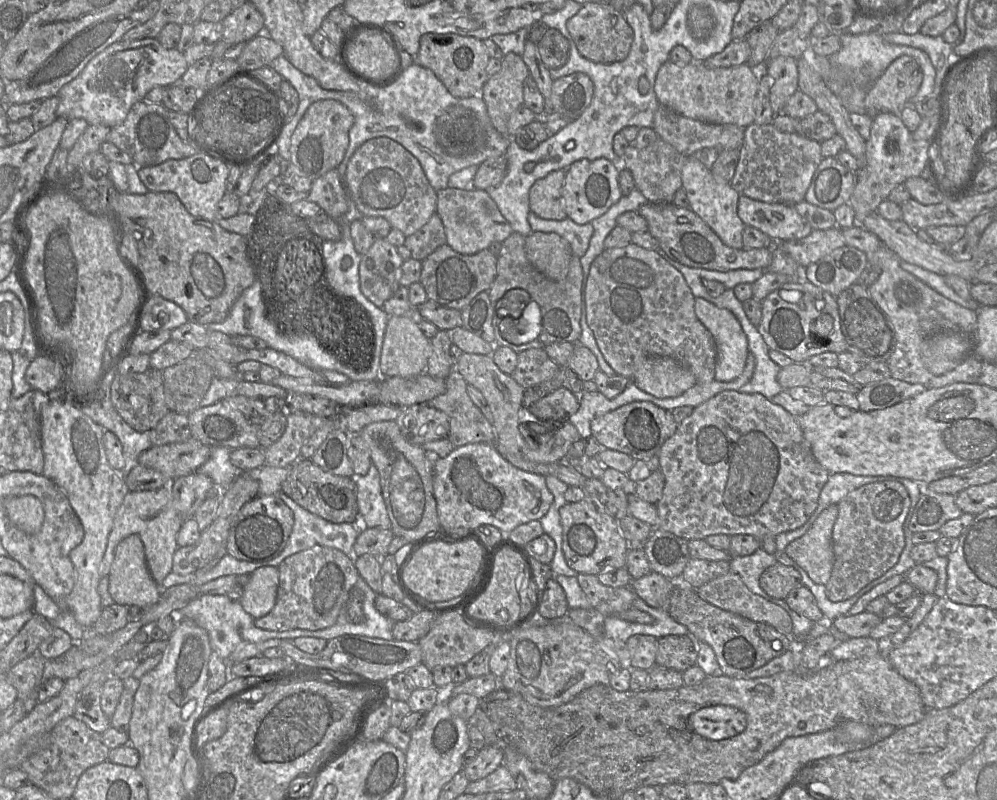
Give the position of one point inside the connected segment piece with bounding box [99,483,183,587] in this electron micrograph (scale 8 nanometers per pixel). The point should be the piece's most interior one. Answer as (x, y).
(151, 515)

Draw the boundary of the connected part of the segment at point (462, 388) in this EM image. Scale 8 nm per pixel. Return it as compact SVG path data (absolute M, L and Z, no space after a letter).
M456 370L445 378L446 391L427 404L444 412L450 424L447 438L455 447L472 443L496 443L492 423L472 402L467 393L467 382Z

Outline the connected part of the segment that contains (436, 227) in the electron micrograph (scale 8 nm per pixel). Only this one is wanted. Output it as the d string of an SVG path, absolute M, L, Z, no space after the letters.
M438 214L414 234L405 238L405 245L411 251L413 259L423 261L438 247L447 244L443 222Z

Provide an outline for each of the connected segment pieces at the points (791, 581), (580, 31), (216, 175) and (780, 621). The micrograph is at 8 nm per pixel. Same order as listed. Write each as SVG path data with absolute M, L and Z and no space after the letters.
M781 563L767 568L762 573L759 583L769 596L781 600L785 600L794 588L802 585L800 573Z
M607 3L584 4L566 24L568 33L580 55L599 64L621 62L629 55L634 39L634 30L627 23L624 12Z
M199 152L183 159L169 159L149 167L139 167L138 176L150 192L174 193L194 217L216 221L216 207L227 191L230 165L213 155Z
M733 571L709 581L696 591L714 606L755 622L769 624L778 632L792 637L791 616L783 608L751 592Z

